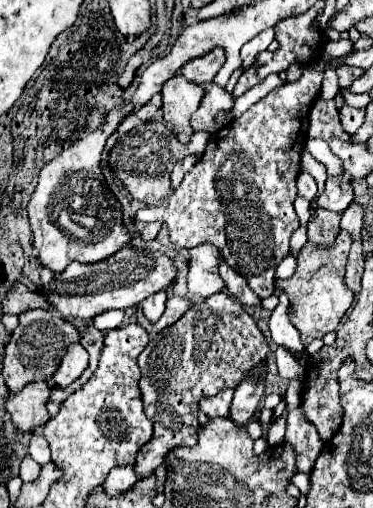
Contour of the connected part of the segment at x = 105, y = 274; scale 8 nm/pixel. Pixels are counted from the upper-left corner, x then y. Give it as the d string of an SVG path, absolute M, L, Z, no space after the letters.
M123 247L111 257L81 265L73 261L67 269L51 279L51 283L43 289L43 297L49 299L49 305L59 313L59 317L81 317L81 319L95 319L99 313L109 309L129 309L139 305L145 297L155 291L167 289L175 279L175 265L169 257L159 251L149 249L135 249Z

